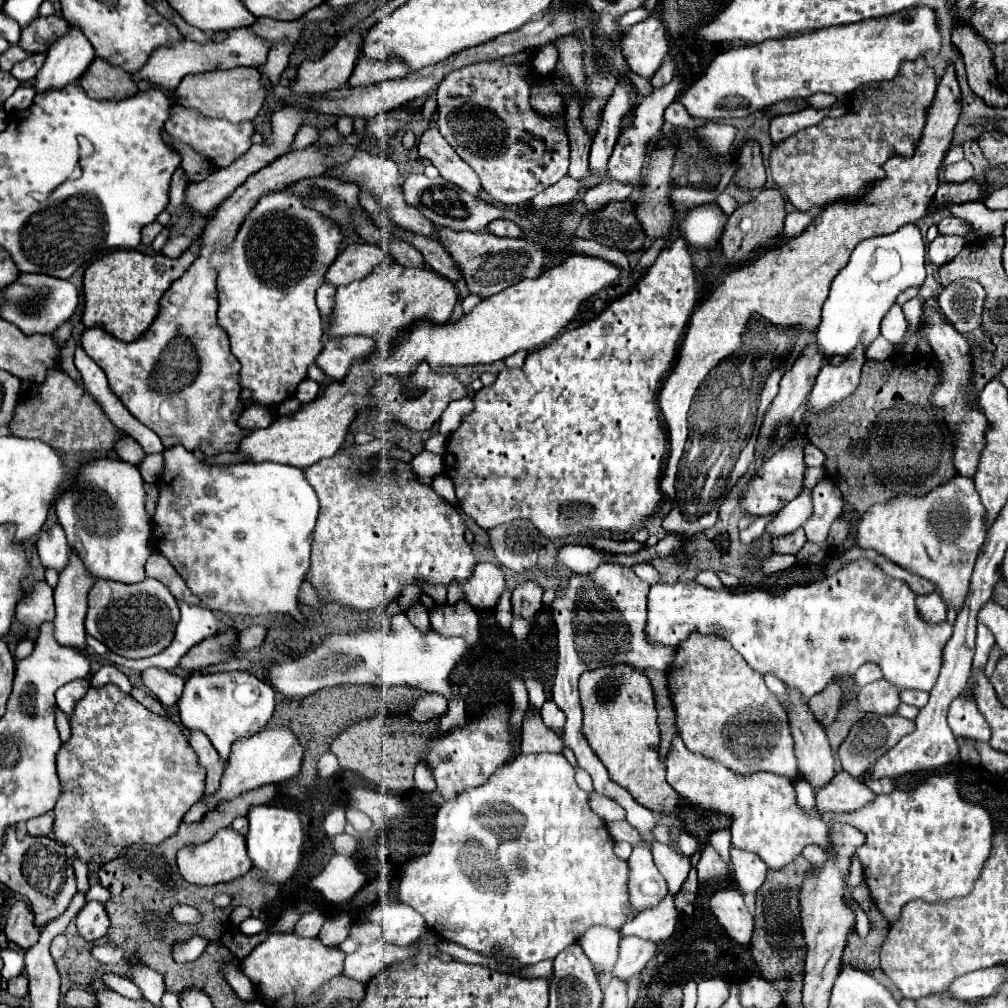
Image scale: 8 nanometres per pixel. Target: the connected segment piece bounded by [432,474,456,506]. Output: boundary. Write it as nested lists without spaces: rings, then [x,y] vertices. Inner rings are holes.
[[[440,474],[440,476],[436,476],[436,478],[434,478],[432,488],[434,488],[434,492],[436,492],[438,496],[442,496],[444,500],[448,500],[450,504],[454,504],[454,506],[456,506],[456,498],[454,498],[454,486],[452,486],[452,482],[450,482],[450,480],[448,480],[444,474]]]

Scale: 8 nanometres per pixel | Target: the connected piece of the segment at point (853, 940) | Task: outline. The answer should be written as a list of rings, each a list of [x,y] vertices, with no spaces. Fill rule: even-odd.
[[[864,882],[856,886],[856,890],[852,892],[852,896],[856,898],[856,902],[858,902],[860,906],[864,906],[864,912],[866,912],[868,918],[870,918],[872,930],[870,930],[870,934],[868,934],[866,938],[858,938],[856,932],[850,934],[842,962],[846,962],[846,964],[852,962],[852,966],[862,968],[864,972],[872,974],[876,980],[880,980],[882,984],[886,984],[886,988],[888,988],[890,992],[894,992],[894,996],[900,1000],[902,996],[900,996],[900,992],[896,990],[896,986],[890,984],[890,982],[886,980],[886,976],[880,972],[880,946],[882,946],[882,942],[884,942],[884,938],[886,938],[886,934],[888,934],[890,924],[888,924],[888,920],[884,918],[884,914],[880,914],[878,906],[876,906],[874,898],[868,894],[868,888],[866,888]]]

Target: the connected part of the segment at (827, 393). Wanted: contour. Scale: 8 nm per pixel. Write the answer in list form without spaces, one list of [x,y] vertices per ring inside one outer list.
[[[856,350],[848,354],[840,364],[826,364],[820,370],[816,384],[808,396],[812,410],[824,410],[838,400],[848,398],[858,388],[860,368],[864,360],[864,350]]]

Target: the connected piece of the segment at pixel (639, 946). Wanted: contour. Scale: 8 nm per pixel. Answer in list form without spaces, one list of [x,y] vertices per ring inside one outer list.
[[[624,936],[618,946],[618,960],[614,964],[612,976],[620,980],[628,980],[634,974],[642,972],[648,960],[654,956],[656,944],[650,940],[642,940],[638,936]]]

